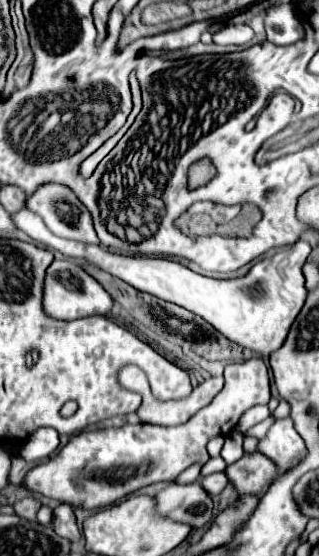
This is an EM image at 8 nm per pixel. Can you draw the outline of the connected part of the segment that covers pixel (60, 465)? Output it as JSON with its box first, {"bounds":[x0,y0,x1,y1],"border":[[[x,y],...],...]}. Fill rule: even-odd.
{"bounds":[24,359,270,509],"border":[[[262,359],[230,363],[224,369],[224,379],[226,383],[216,395],[220,397],[220,407],[204,407],[188,423],[162,427],[162,430],[142,423],[135,413],[105,419],[76,433],[54,459],[28,471],[24,485],[30,491],[52,497],[60,503],[100,509],[150,483],[172,481],[192,463],[206,463],[210,457],[206,443],[212,437],[228,435],[238,425],[244,411],[270,401],[268,369]]]}

